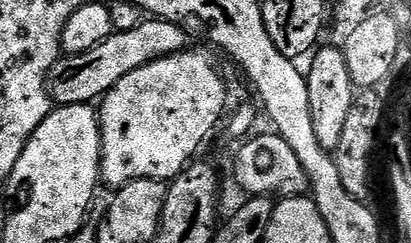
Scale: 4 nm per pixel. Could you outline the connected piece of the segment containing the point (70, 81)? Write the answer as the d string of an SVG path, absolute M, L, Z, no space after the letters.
M144 19L130 31L113 31L105 41L90 47L90 51L61 55L46 75L48 98L56 107L99 102L116 86L118 79L126 79L130 71L138 71L138 67L146 67L146 63L181 52L187 46L184 44L188 37L180 29L183 28L174 21Z

